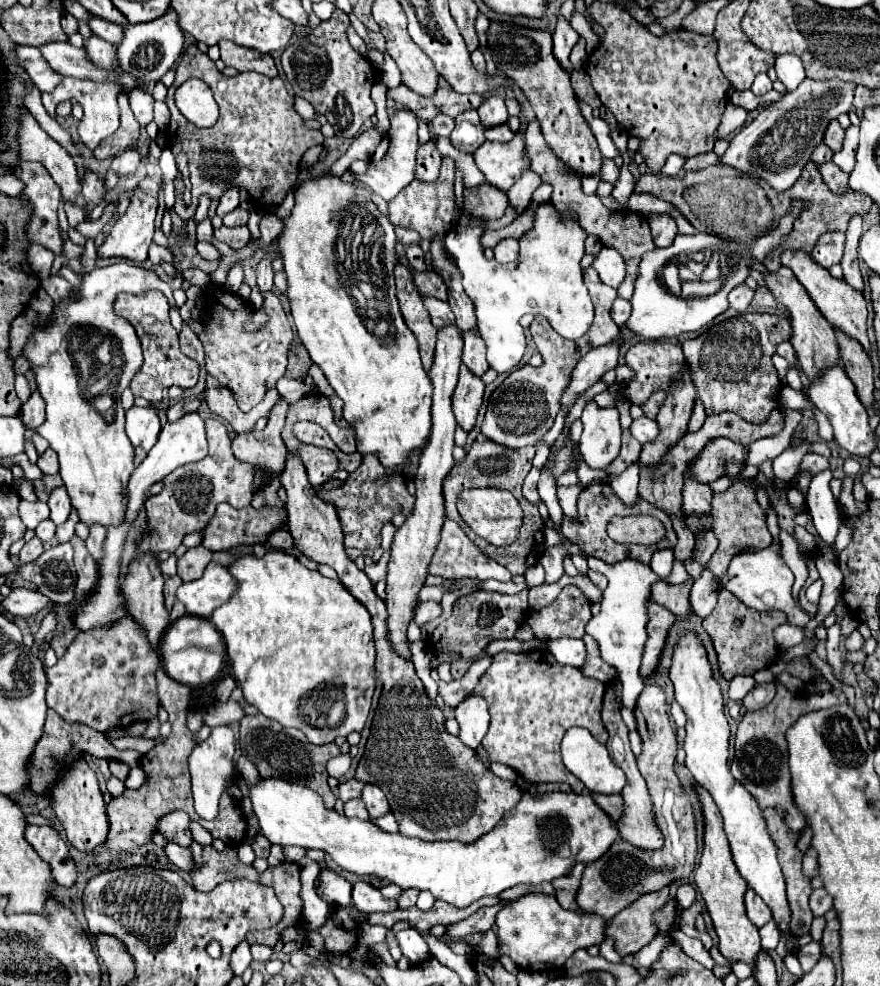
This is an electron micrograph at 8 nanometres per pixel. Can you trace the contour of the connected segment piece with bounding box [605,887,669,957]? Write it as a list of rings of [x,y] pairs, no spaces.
[[[669,887],[645,893],[629,907],[619,911],[605,931],[605,937],[611,937],[615,941],[615,951],[625,957],[651,943],[653,937],[659,933],[655,913],[661,911],[667,903]]]

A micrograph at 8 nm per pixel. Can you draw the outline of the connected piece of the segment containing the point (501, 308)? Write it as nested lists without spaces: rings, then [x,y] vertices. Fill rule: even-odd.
[[[551,203],[539,205],[535,211],[533,229],[519,239],[519,246],[521,246],[519,259],[513,263],[507,263],[507,265],[501,265],[495,259],[493,261],[485,259],[483,247],[479,241],[481,233],[483,233],[483,227],[455,227],[453,231],[447,233],[445,247],[457,261],[457,267],[463,275],[465,293],[475,303],[477,327],[479,327],[481,337],[485,339],[485,345],[487,345],[489,365],[497,373],[507,373],[517,367],[517,363],[521,361],[523,351],[525,351],[525,333],[523,333],[523,327],[519,325],[519,319],[525,313],[545,315],[553,329],[565,339],[581,339],[593,323],[593,303],[591,303],[591,297],[583,283],[581,265],[579,265],[585,255],[587,233],[581,229],[577,219],[561,219],[561,215],[555,211],[555,207]]]

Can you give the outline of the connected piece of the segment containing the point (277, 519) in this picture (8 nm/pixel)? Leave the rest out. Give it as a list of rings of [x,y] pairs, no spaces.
[[[221,503],[221,507],[217,507],[215,517],[209,521],[209,527],[205,527],[205,531],[203,531],[203,543],[201,545],[205,545],[211,551],[223,551],[223,549],[229,549],[235,545],[253,545],[257,541],[267,543],[269,535],[273,531],[285,527],[285,523],[287,523],[287,513],[281,507],[265,505],[261,509],[255,509],[249,505],[245,509],[235,509],[235,507]]]

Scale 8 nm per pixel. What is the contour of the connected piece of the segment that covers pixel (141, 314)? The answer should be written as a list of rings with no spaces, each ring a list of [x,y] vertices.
[[[151,289],[147,293],[141,295],[131,295],[131,293],[121,293],[115,299],[115,311],[119,315],[123,315],[125,319],[129,319],[129,323],[135,327],[141,345],[143,345],[143,367],[139,371],[139,375],[135,375],[133,383],[131,383],[131,391],[135,397],[143,397],[155,405],[163,403],[163,389],[169,389],[173,385],[179,387],[195,387],[197,385],[197,377],[199,377],[199,367],[195,361],[189,361],[181,351],[179,351],[179,335],[173,329],[171,321],[169,321],[169,301],[167,297],[157,291]]]

